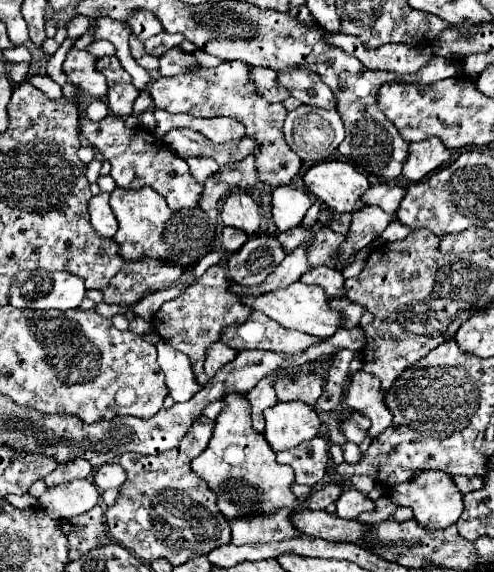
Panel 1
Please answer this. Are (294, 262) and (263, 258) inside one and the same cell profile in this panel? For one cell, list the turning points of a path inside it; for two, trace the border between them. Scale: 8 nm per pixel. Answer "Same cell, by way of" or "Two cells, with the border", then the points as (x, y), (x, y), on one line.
Two cells, with the border (234, 284), (246, 287), (260, 285), (273, 273), (277, 265), (281, 264), (281, 261), (287, 256), (287, 252)

